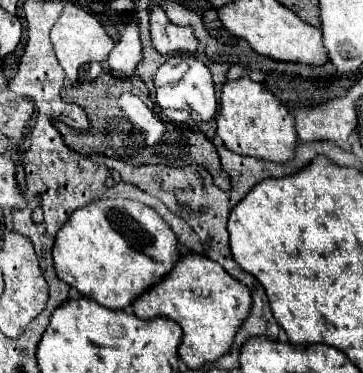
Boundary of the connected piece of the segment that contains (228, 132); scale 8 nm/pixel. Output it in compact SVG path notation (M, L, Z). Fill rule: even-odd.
M248 76L228 80L224 84L216 124L216 134L222 138L224 146L240 156L254 156L280 164L294 158L298 136L292 114L272 92L268 92L262 84L250 80Z

